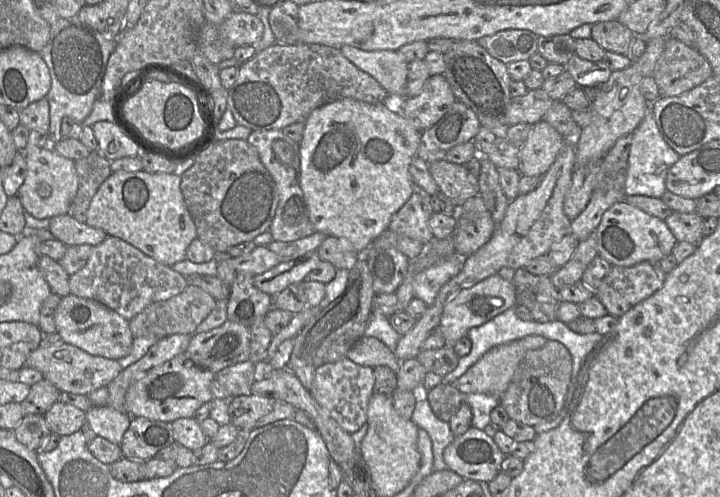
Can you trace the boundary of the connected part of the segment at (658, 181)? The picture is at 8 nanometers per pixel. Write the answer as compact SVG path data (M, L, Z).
M650 104L647 114L632 135L633 141L629 149L624 194L625 196L641 195L661 198L666 191L665 180L667 173L672 165L679 160L680 155L673 150L662 137Z

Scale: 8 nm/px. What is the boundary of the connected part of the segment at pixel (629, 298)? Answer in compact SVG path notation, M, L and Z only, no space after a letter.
M644 261L631 267L612 266L595 295L608 314L619 318L658 291L665 278L658 262Z

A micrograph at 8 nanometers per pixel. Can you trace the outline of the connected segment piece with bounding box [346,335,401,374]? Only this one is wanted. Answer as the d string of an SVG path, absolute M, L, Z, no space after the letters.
M365 335L355 342L346 357L361 366L387 366L396 374L401 367L401 361L388 346L377 338Z

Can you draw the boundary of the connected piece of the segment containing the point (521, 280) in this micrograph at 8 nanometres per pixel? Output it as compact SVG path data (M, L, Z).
M524 268L515 270L513 277L516 303L525 306L539 323L557 319L557 311L562 299L551 278L534 275Z

